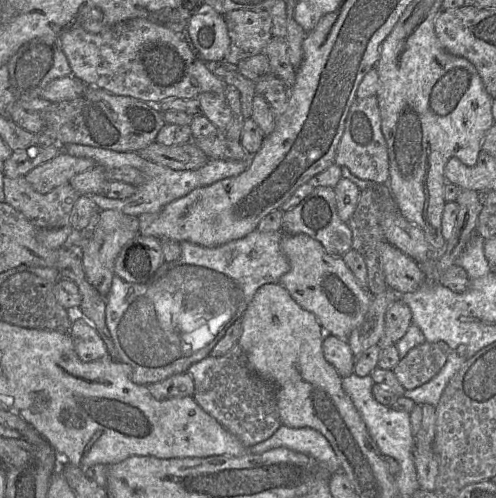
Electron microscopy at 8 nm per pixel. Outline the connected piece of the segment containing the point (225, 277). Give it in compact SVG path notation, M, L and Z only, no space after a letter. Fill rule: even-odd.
M254 231L244 238L234 240L217 247L203 247L190 242L181 242L182 254L174 262L165 263L156 275L145 284L132 284L125 282L119 276L115 275L109 293L106 296L106 324L111 334L114 346L116 348L118 359L131 366L133 372L131 379L139 385L149 385L162 381L174 374L180 374L188 371L188 368L202 359L210 356L213 346L221 339L225 331L237 320L241 320L242 315L247 310L257 290L266 284L279 284L281 277L286 274L290 265L281 251L280 240L283 232L259 232Z

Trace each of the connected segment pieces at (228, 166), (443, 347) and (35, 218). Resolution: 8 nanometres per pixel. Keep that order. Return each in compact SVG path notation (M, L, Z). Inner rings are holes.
M81 144L60 145L63 152L70 156L89 158L106 169L133 167L141 171L145 181L137 187L137 191L127 199L110 199L102 194L87 195L100 211L120 211L126 215L138 217L142 214L156 213L167 204L180 199L197 188L209 186L217 181L231 178L243 173L248 167L248 161L209 160L203 167L194 170L176 171L165 166L143 159L137 152L117 152L113 150L92 147Z
M425 342L411 349L392 371L405 390L413 390L438 374L448 353L449 346L444 342Z
M22 176L4 177L5 202L21 212L36 228L63 228L69 226L73 206L80 194L68 183L58 186L48 193L39 193Z

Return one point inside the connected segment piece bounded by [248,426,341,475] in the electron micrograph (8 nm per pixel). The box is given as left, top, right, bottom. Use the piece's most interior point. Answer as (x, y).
(308, 441)

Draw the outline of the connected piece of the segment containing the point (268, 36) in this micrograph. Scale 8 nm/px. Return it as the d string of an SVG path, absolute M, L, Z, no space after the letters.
M233 10L224 16L228 35L230 38L229 49L227 50L223 60L227 63L237 65L241 60L260 54L263 52L267 43L273 38L272 18L267 10Z

